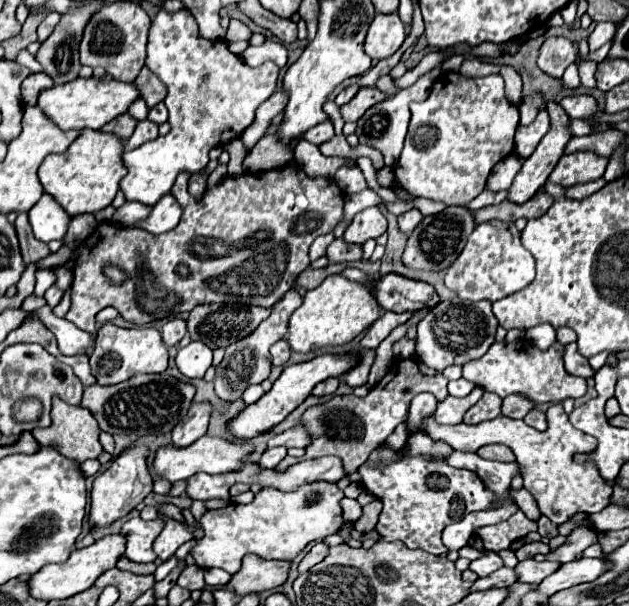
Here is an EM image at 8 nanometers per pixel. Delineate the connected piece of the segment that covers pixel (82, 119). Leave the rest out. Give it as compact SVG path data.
M109 73L103 75L103 79L99 77L89 77L89 79L81 79L77 77L75 81L69 81L65 85L55 85L51 89L45 89L41 95L39 95L39 107L47 113L47 117L51 117L61 129L101 129L105 123L113 121L115 117L127 113L129 105L133 101L139 99L139 89L135 87L135 83L123 83L123 81L117 81L113 79Z

